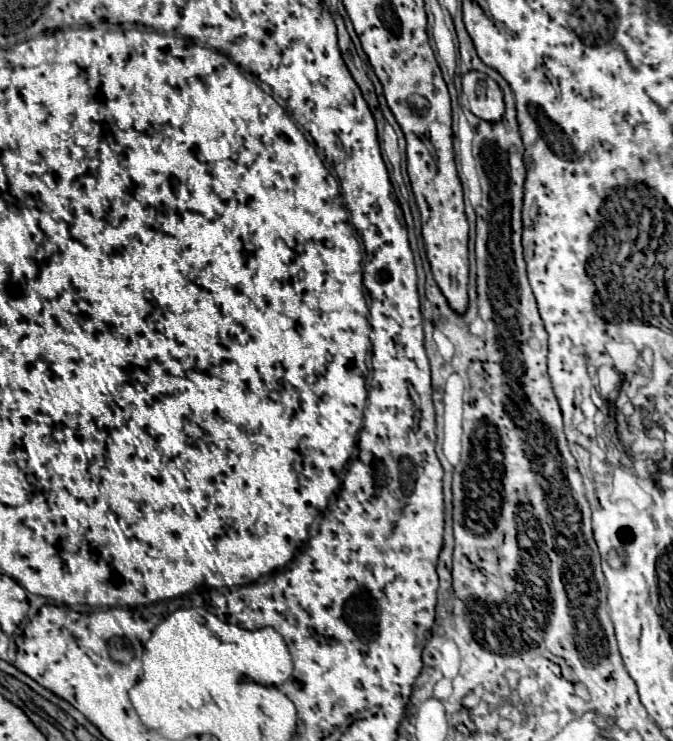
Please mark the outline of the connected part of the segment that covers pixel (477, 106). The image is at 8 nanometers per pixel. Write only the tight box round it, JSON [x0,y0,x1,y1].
[462,72,504,122]

